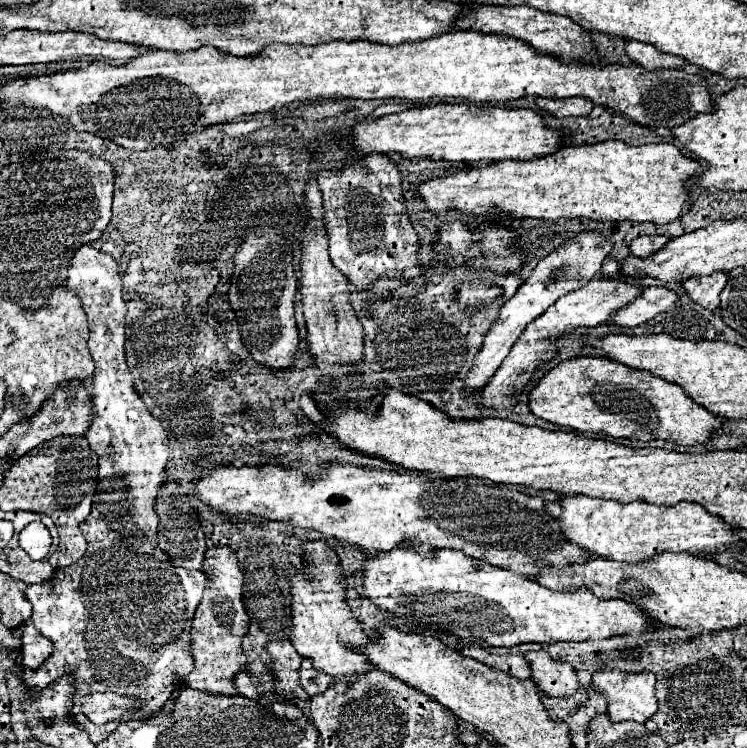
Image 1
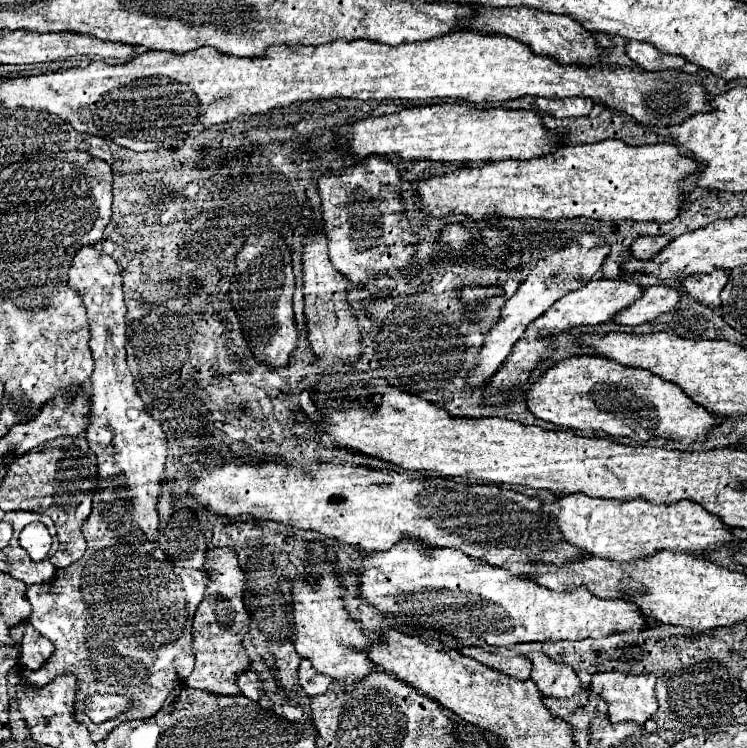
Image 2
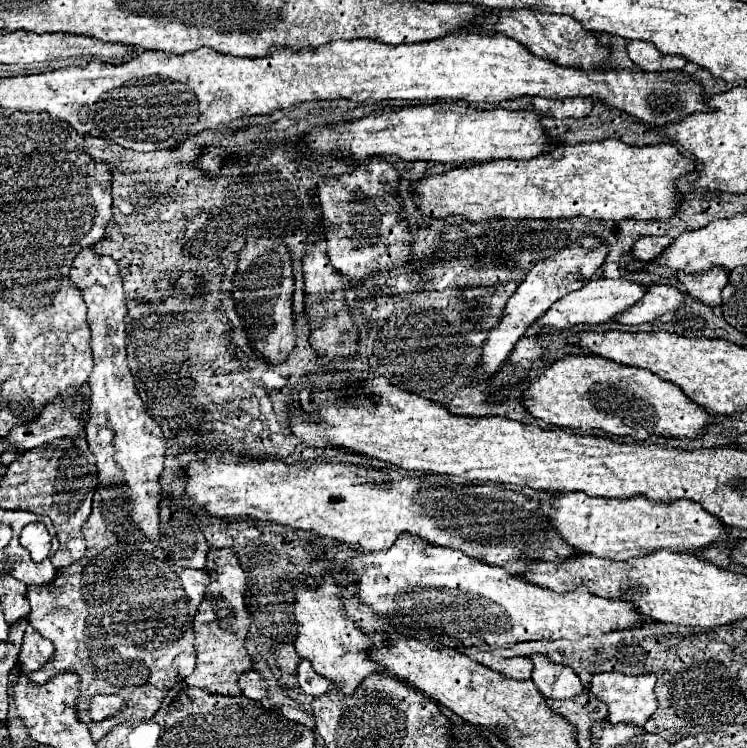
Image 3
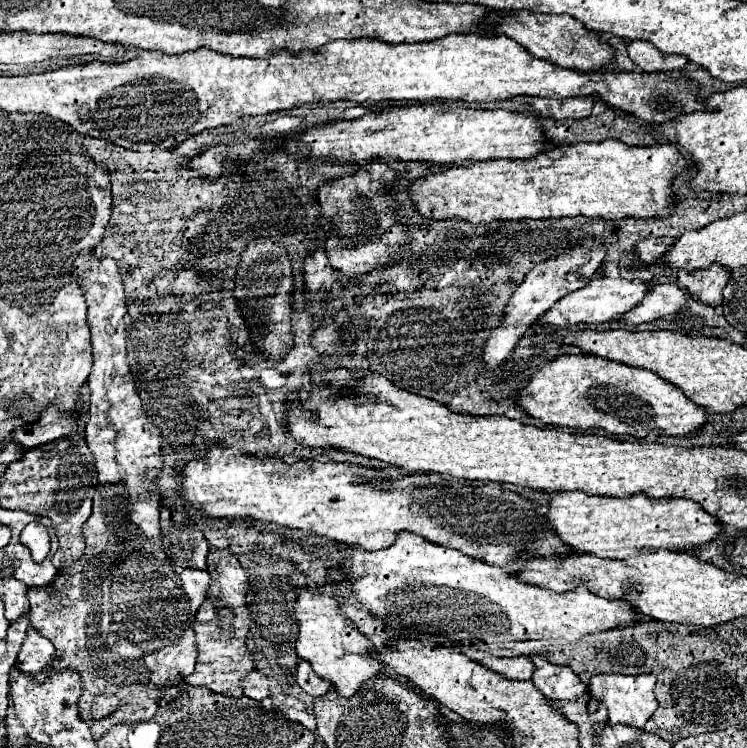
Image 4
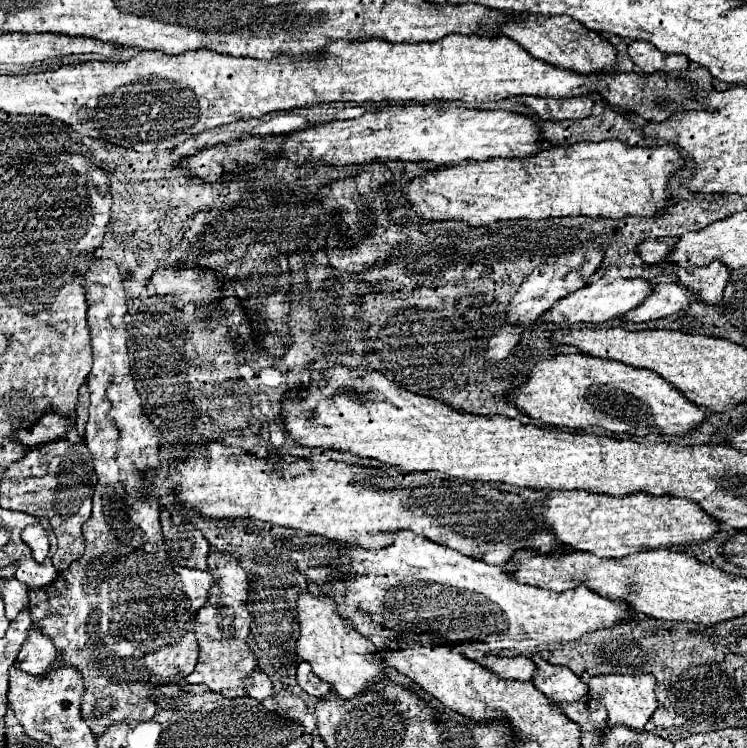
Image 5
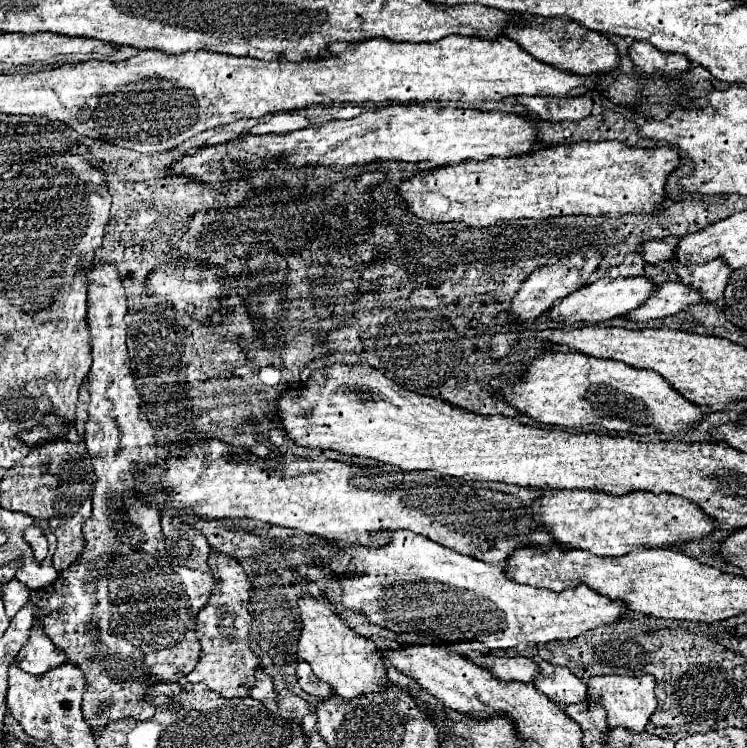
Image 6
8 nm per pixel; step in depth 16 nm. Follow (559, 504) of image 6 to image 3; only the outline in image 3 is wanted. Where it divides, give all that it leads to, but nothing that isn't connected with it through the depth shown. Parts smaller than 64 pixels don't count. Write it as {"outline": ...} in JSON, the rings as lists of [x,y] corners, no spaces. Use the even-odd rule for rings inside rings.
{"outline":[[[584,492],[554,494],[556,510],[550,512],[550,520],[556,524],[562,538],[576,546],[584,554],[610,560],[630,560],[636,556],[652,554],[656,550],[672,552],[700,552],[718,542],[728,542],[730,534],[726,526],[708,514],[700,504],[690,500],[676,500],[672,504],[654,504],[650,500],[612,500],[592,498]]]}

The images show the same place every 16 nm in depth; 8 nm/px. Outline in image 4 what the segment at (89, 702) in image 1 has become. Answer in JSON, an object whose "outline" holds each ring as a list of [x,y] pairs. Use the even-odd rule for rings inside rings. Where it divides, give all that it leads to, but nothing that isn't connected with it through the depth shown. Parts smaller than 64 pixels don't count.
{"outline":[[[97,696],[92,704],[91,716],[95,720],[99,720],[117,709],[119,699],[116,696]]]}

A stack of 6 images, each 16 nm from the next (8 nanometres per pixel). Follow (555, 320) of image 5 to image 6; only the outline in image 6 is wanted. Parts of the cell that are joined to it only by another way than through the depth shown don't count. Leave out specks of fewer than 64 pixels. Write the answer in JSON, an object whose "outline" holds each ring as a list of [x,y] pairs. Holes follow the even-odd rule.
{"outline":[[[604,276],[592,284],[586,284],[584,288],[568,294],[562,298],[562,302],[556,302],[548,312],[546,320],[558,322],[558,324],[576,324],[576,322],[586,322],[586,324],[598,324],[616,316],[628,314],[632,308],[642,306],[652,294],[654,294],[654,284],[648,278],[610,278]]]}

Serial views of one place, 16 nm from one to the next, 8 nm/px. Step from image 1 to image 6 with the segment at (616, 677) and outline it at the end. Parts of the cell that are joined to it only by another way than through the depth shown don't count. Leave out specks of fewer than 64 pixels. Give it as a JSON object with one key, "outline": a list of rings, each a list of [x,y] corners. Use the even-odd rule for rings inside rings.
{"outline":[[[644,674],[644,676],[594,676],[588,682],[588,696],[606,708],[610,728],[624,726],[632,732],[644,732],[646,722],[650,720],[650,716],[654,714],[654,710],[658,706],[654,686],[656,686],[656,680],[652,674]]]}

